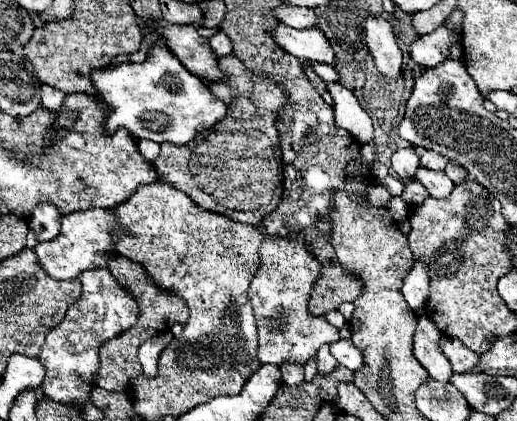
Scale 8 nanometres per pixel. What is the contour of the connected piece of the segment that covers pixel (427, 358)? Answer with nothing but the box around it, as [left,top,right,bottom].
[413,315,453,383]

